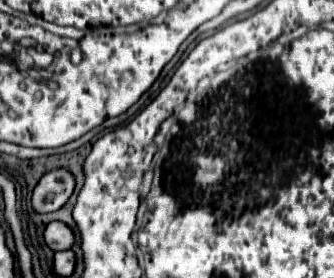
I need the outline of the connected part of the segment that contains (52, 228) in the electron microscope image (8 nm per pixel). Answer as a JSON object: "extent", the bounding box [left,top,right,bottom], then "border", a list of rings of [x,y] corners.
{"extent":[43,222,73,250],"border":[[[49,222],[43,232],[45,244],[51,250],[69,250],[73,244],[73,232],[63,222]]]}

